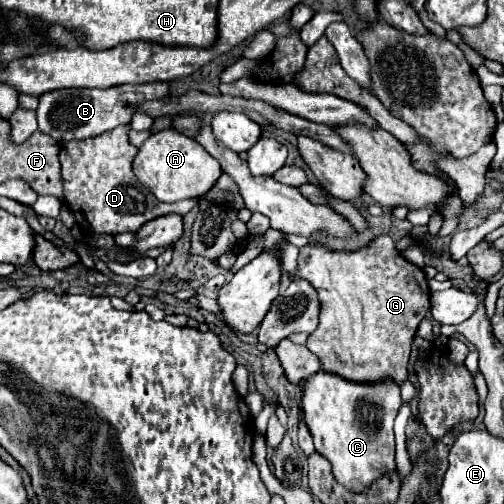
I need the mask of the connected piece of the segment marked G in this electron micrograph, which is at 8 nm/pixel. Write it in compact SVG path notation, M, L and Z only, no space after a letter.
M390 236L376 238L366 250L352 254L330 252L324 246L304 246L298 256L298 276L302 278L324 278L324 296L342 296L340 300L324 300L320 326L308 336L308 350L320 358L322 370L340 374L348 380L374 382L376 378L394 378L402 384L408 378L410 366L410 348L416 334L416 328L424 316L430 312L430 288L422 268L410 264L394 246Z

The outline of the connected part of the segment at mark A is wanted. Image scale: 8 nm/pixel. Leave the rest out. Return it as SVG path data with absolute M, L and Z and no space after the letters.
M168 128L150 136L138 150L134 158L136 178L160 200L160 202L180 202L186 198L198 198L206 194L222 174L220 164L212 158L194 138Z

